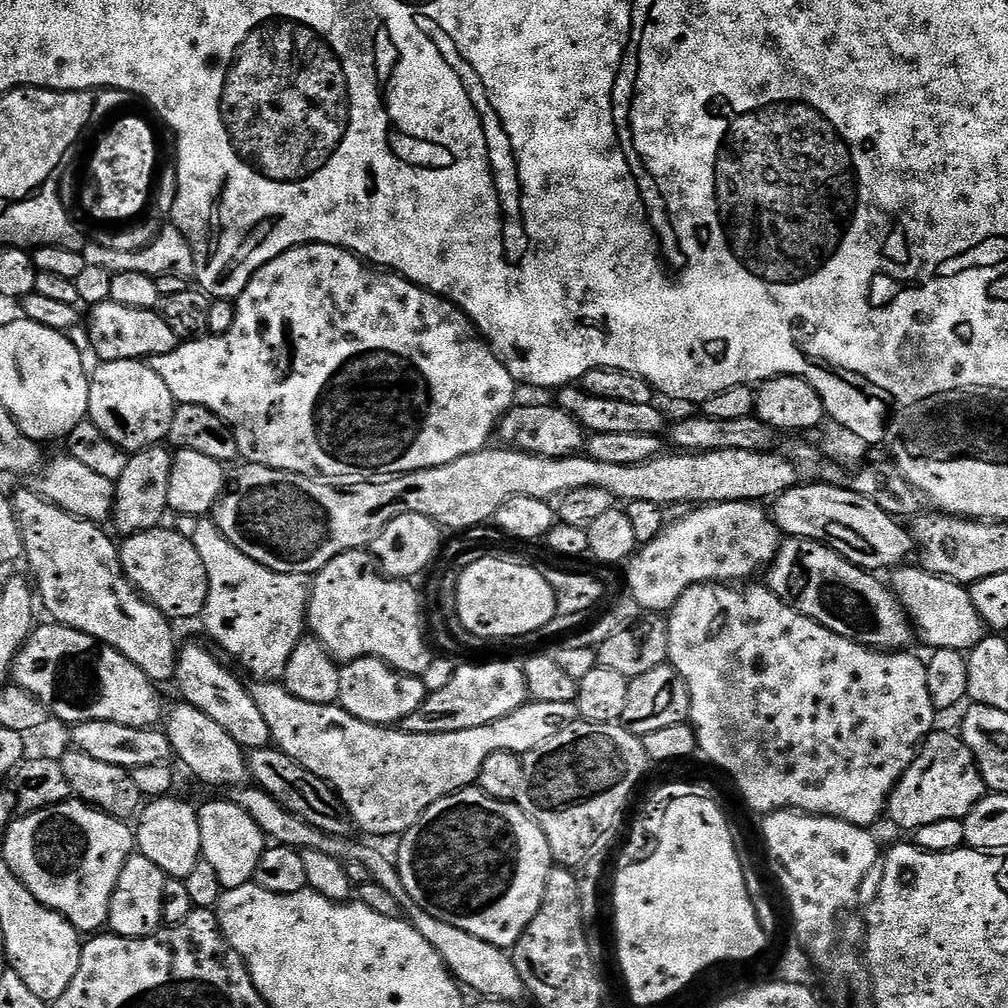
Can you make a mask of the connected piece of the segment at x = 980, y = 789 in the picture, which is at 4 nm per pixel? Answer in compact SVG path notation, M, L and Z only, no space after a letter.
M933 731L932 735L920 745L914 762L902 774L902 778L894 786L888 799L887 819L892 819L900 828L915 830L922 826L930 826L930 822L946 822L946 818L963 820L974 810L974 806L986 795L984 779L976 765L972 752L964 744L959 735L952 732Z

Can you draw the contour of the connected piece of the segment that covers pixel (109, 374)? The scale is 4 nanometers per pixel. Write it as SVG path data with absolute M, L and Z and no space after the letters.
M106 360L97 365L96 373L91 373L88 382L87 419L90 423L98 426L98 430L102 430L102 434L106 434L110 442L114 442L129 454L167 441L170 422L178 405L170 394L170 386L166 386L166 382L162 382L162 378L154 374L151 363L142 360Z

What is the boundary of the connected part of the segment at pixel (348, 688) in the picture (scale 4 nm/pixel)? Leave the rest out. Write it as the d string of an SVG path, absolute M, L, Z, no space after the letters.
M373 656L347 661L340 669L338 690L340 707L354 714L354 718L385 726L399 725L410 714L414 714L414 710L422 706L426 695L421 677L408 676L405 672L391 668L389 664Z

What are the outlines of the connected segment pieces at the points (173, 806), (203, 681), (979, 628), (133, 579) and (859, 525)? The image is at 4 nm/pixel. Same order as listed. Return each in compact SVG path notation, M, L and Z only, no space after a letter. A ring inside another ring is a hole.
M156 798L143 805L138 816L140 825L134 828L134 844L139 855L150 858L150 862L161 868L165 877L183 878L202 859L200 818L195 807L191 808L184 800L172 799Z
M188 644L179 649L176 657L175 683L180 683L180 692L185 701L193 704L202 714L214 718L234 742L238 742L245 750L266 748L272 744L270 726L266 726L266 718L262 718L262 710L254 702L251 691L232 672L227 672L206 649L200 644Z
M900 566L891 573L890 587L896 593L896 601L904 608L908 614L908 619L912 621L915 631L929 644L929 649L935 650L945 648L946 650L958 650L967 653L978 641L983 640L986 629L978 610L974 610L972 593L965 585L956 580L947 580L945 576L935 576L933 572L927 572L925 568L919 566Z
M161 526L149 532L135 532L123 543L119 545L120 566L136 591L169 620L195 621L206 606L208 582L206 568L191 539Z
M801 482L795 488L775 497L770 515L785 537L817 540L833 548L842 558L865 570L895 569L903 565L914 552L914 537L903 528L883 504L876 504L849 488L823 482ZM776 504L776 505L775 505Z

